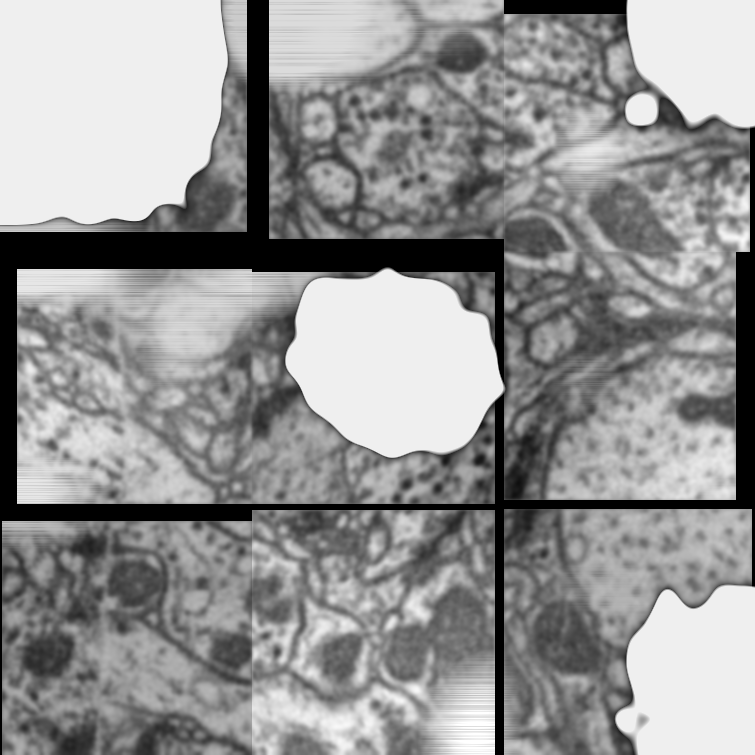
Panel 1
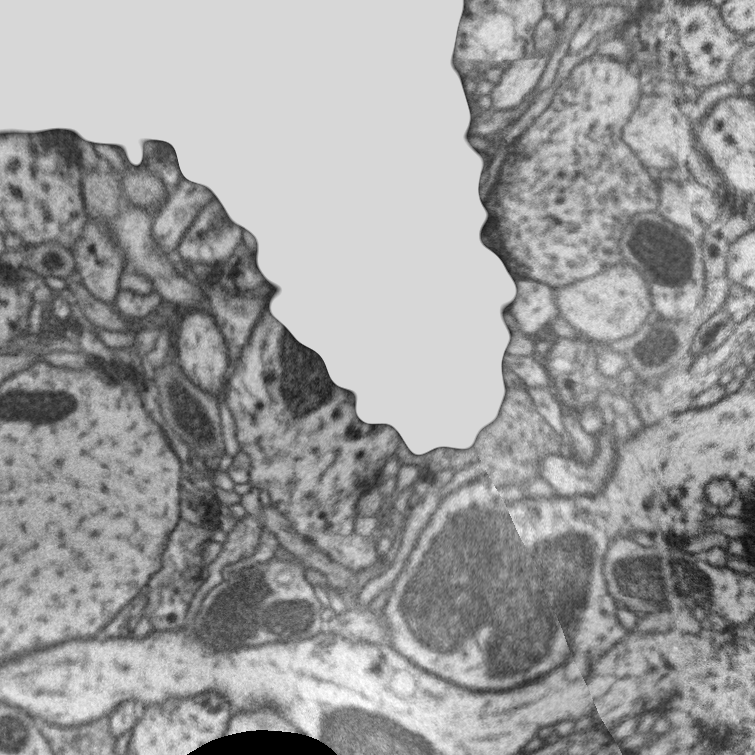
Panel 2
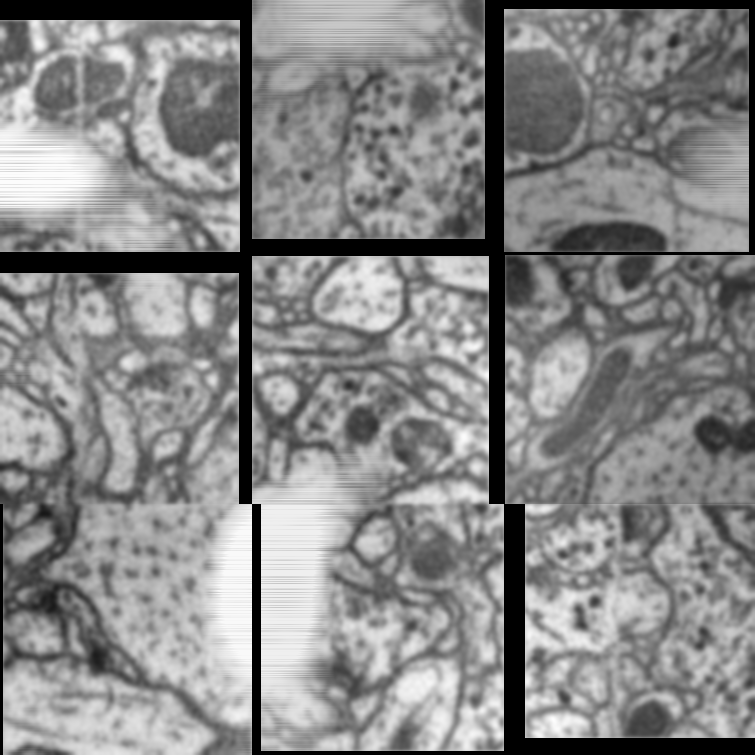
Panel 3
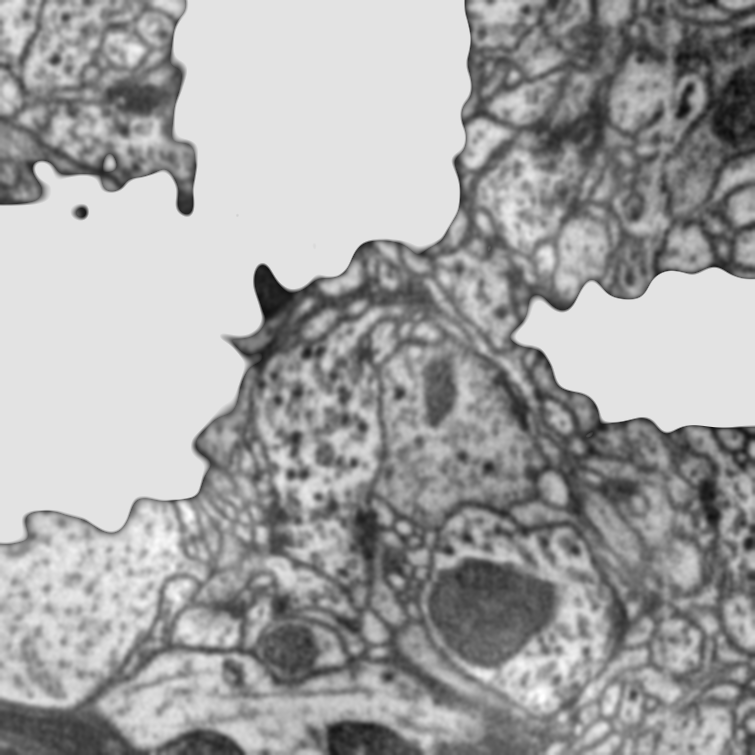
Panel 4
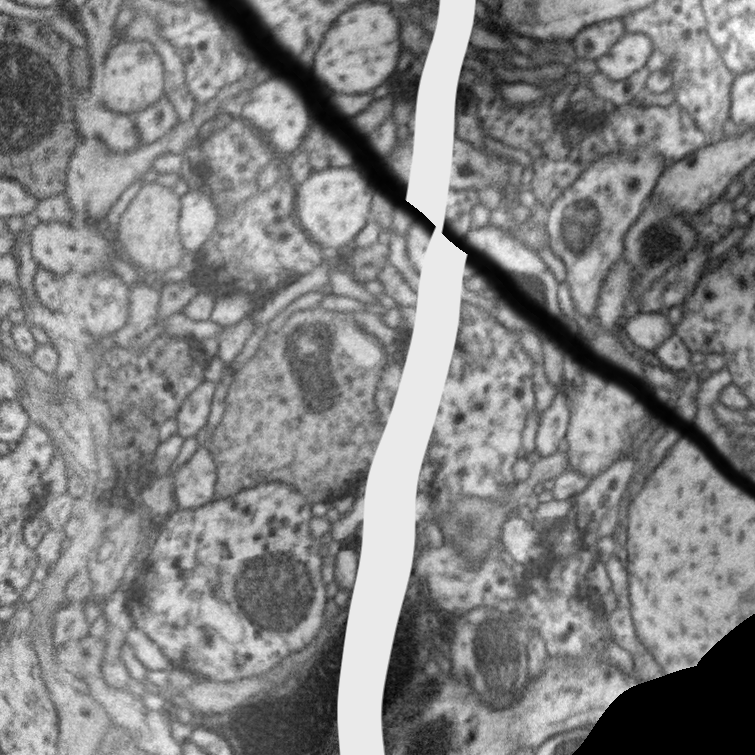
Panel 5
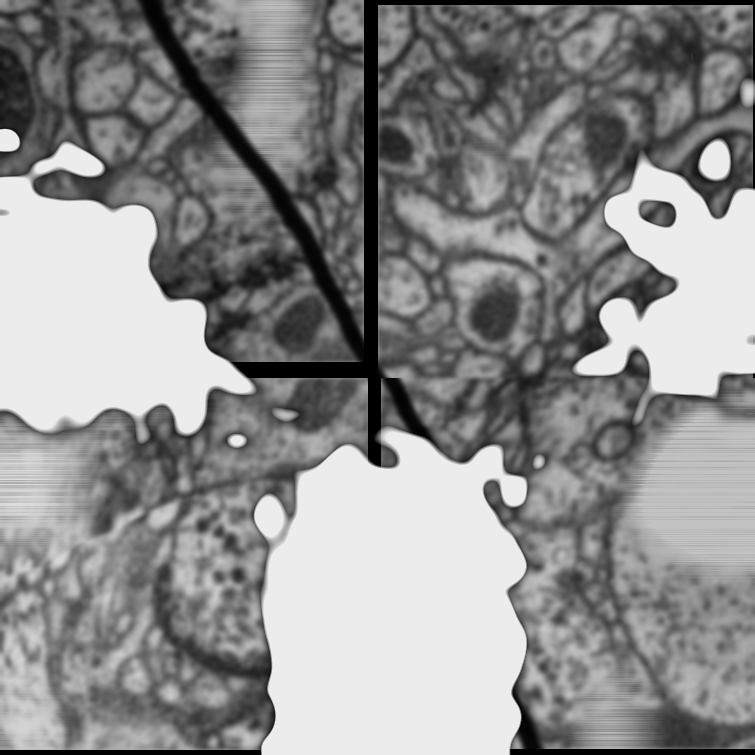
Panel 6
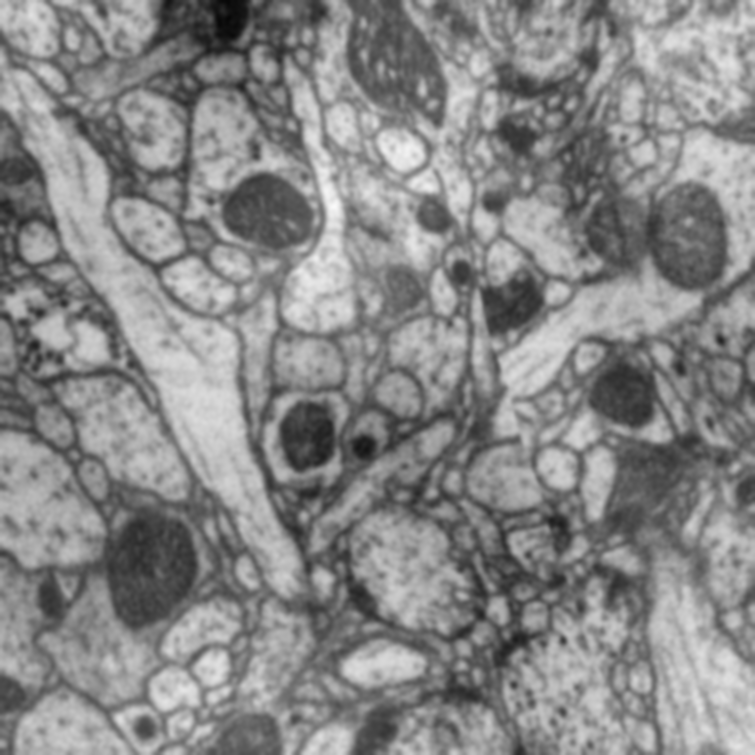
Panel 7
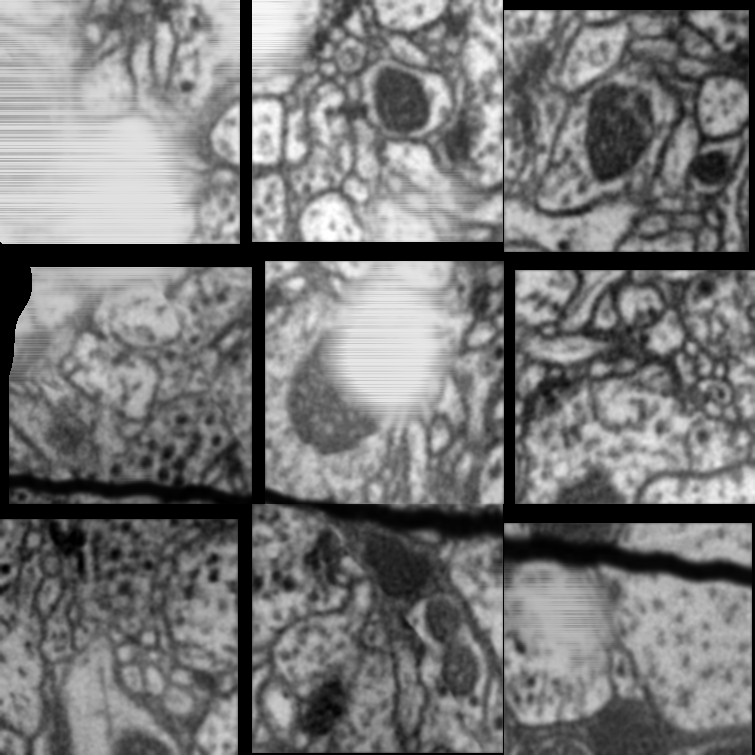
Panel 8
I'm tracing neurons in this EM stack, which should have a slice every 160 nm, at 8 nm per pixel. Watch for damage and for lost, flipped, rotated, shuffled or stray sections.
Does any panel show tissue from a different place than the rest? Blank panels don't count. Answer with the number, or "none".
7

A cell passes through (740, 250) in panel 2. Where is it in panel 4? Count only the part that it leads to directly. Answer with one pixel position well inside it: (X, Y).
(686, 252)

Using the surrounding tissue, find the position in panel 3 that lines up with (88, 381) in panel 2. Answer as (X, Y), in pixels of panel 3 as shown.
(682, 397)

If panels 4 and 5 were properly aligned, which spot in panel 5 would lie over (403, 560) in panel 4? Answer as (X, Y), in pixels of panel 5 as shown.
(342, 533)

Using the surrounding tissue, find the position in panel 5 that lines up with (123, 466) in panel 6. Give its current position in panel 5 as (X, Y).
(138, 482)

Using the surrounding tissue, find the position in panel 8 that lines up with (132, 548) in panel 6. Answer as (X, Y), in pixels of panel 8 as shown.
(122, 577)

